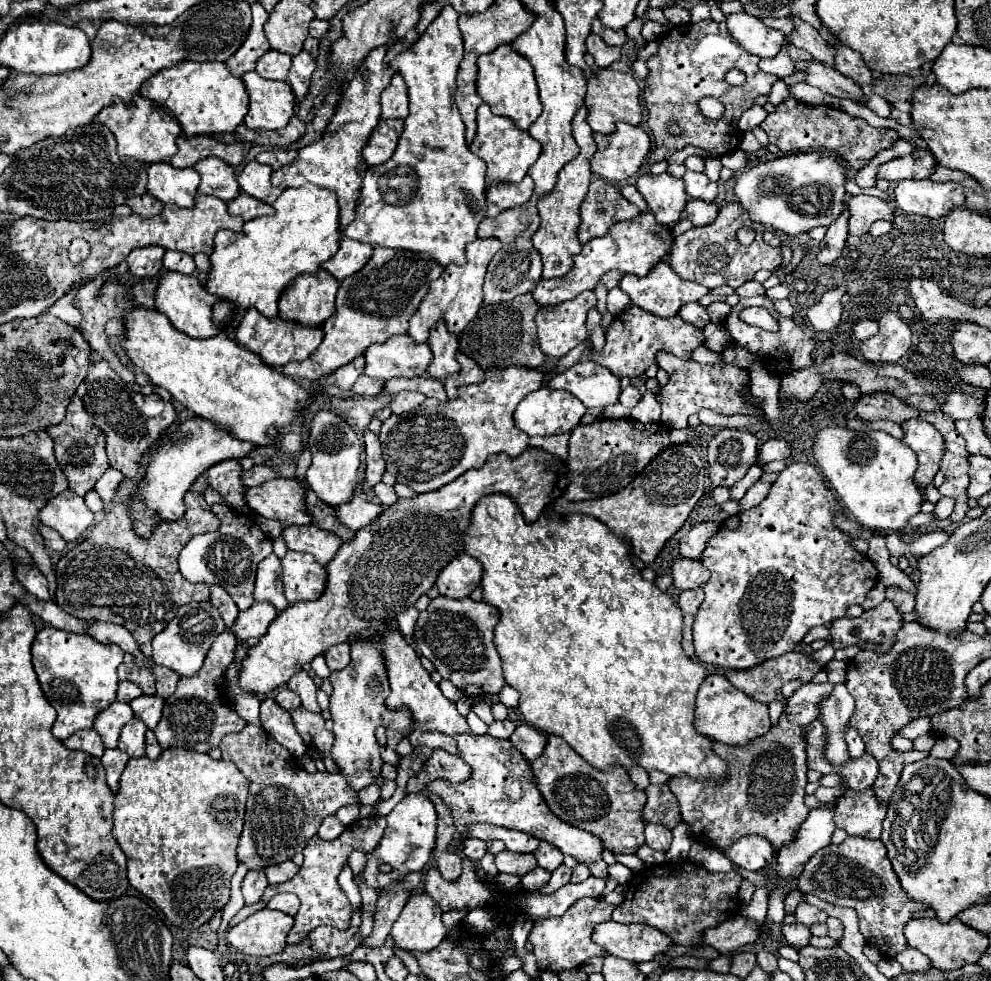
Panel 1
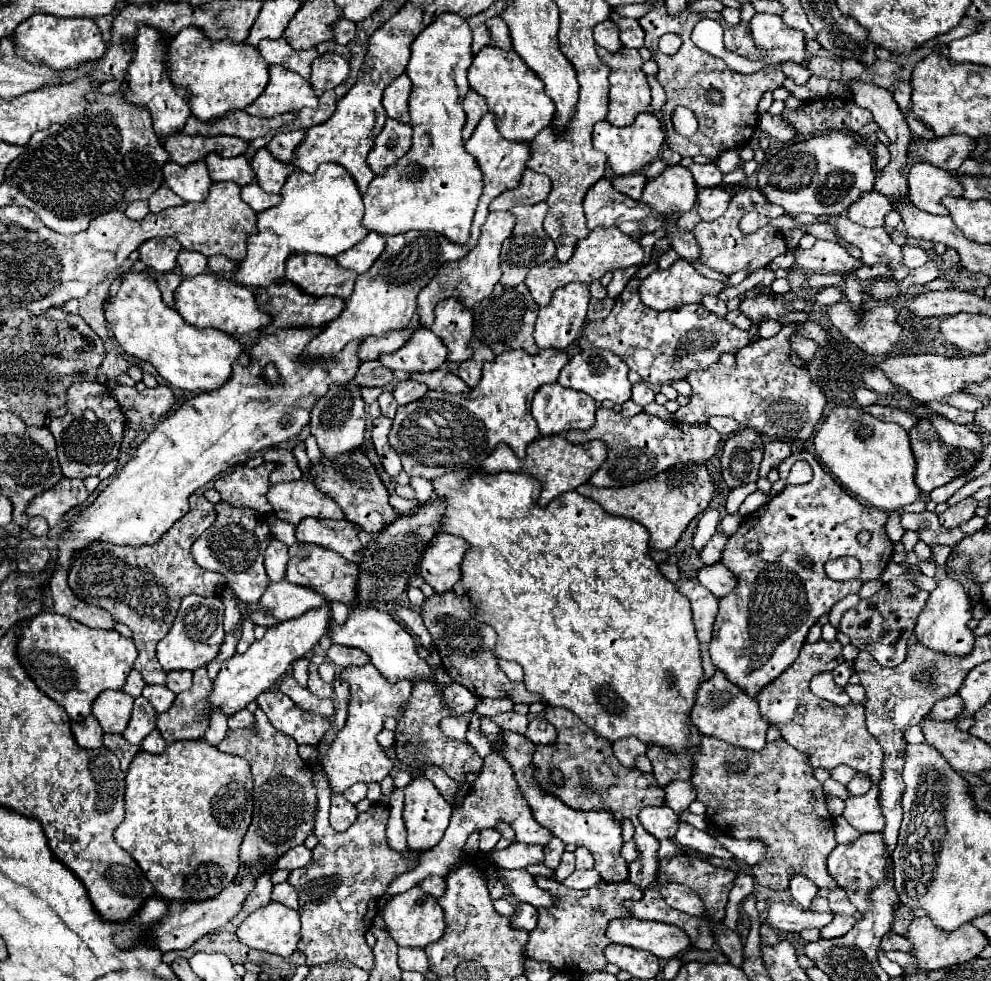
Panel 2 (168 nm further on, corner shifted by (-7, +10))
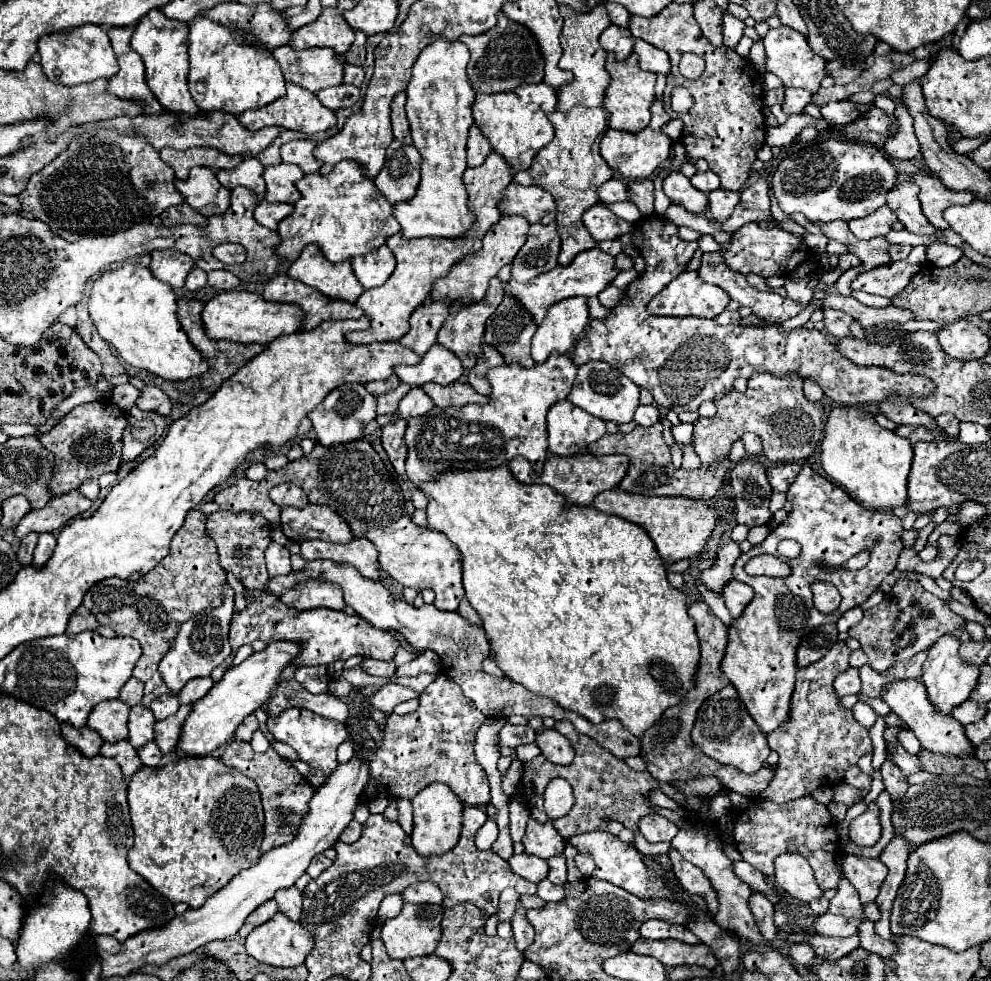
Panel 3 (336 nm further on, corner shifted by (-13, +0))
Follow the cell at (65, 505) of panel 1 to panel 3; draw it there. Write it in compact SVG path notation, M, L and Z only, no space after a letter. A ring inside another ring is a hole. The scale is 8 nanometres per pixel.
M69 491L65 495L57 495L43 509L29 511L15 527L15 535L23 539L31 531L57 533L59 529L65 527L67 521L81 515L89 507L91 507L91 501L85 495L81 495L79 491Z

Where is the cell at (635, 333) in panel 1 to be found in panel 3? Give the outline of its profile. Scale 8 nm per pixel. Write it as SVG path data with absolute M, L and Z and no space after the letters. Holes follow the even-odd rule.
M643 215L633 229L633 245L639 247L641 257L647 261L647 271L633 281L623 293L605 321L591 321L585 337L575 345L573 361L583 365L589 361L607 361L625 373L635 385L651 391L657 405L673 409L677 413L699 409L703 401L715 401L721 393L733 389L737 377L749 379L753 373L769 371L785 375L797 371L801 377L813 377L819 381L823 393L841 405L861 405L885 401L891 395L901 397L931 397L935 393L935 381L915 373L893 373L883 367L859 367L843 357L835 343L823 331L793 329L785 331L781 325L719 325L713 319L703 317L654 316L647 313L647 303L659 293L659 283L673 281L685 271L697 243L685 243L677 235L677 227L657 215Z

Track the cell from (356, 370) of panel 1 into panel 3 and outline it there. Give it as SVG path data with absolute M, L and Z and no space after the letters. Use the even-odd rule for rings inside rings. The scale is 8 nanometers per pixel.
M429 297L429 301L421 305L421 309L417 309L417 313L413 313L413 317L409 319L411 331L401 339L401 343L417 351L419 357L423 357L427 349L435 343L437 331L447 319L447 313L449 313L449 301L433 301Z

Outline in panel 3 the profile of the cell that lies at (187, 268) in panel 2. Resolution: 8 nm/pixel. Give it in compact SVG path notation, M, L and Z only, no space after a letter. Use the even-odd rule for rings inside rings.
M193 267L193 269L189 271L189 275L187 275L185 289L187 289L187 291L199 291L199 289L205 287L205 285L207 285L207 273L201 271L201 269L197 269L197 267Z

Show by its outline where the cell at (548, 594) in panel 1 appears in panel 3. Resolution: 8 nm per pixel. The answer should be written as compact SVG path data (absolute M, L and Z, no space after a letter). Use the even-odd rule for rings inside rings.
M501 465L497 469L479 469L479 471L465 471L465 473L445 473L439 481L431 481L421 485L419 489L425 491L429 505L427 505L427 525L433 531L441 531L453 541L461 555L463 555L463 587L465 597L471 603L471 607L479 613L483 621L483 629L487 633L491 655L497 667L515 683L521 683L531 693L539 697L553 699L563 709L575 711L577 715L585 717L589 723L603 723L607 719L621 721L635 737L641 737L649 725L655 725L667 707L677 705L685 699L689 689L693 689L695 673L699 669L699 639L695 633L695 621L687 613L687 597L669 585L665 563L659 557L655 543L635 523L629 523L621 517L601 513L593 507L565 507L565 501L561 495L557 495L549 485L525 485L519 483L507 465Z

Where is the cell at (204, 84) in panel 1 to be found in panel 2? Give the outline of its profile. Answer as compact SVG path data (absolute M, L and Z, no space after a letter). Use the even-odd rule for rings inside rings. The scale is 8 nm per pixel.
M187 27L179 31L173 41L169 41L167 71L177 87L191 91L191 113L201 121L223 117L231 109L245 109L269 83L269 63L255 47L229 39L211 43L197 27Z

